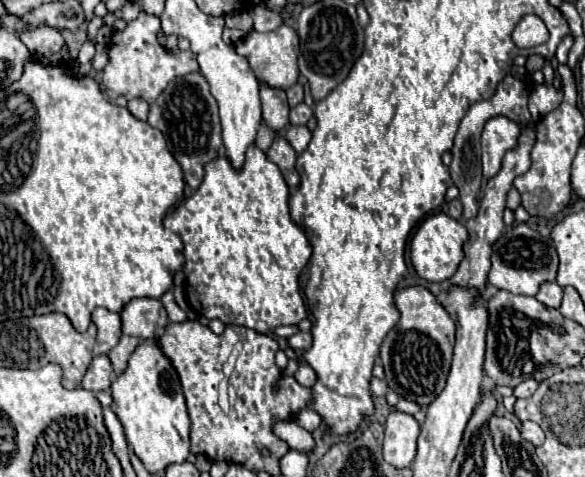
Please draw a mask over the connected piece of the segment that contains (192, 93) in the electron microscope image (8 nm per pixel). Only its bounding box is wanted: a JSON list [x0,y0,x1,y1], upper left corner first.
[147,72,223,190]

